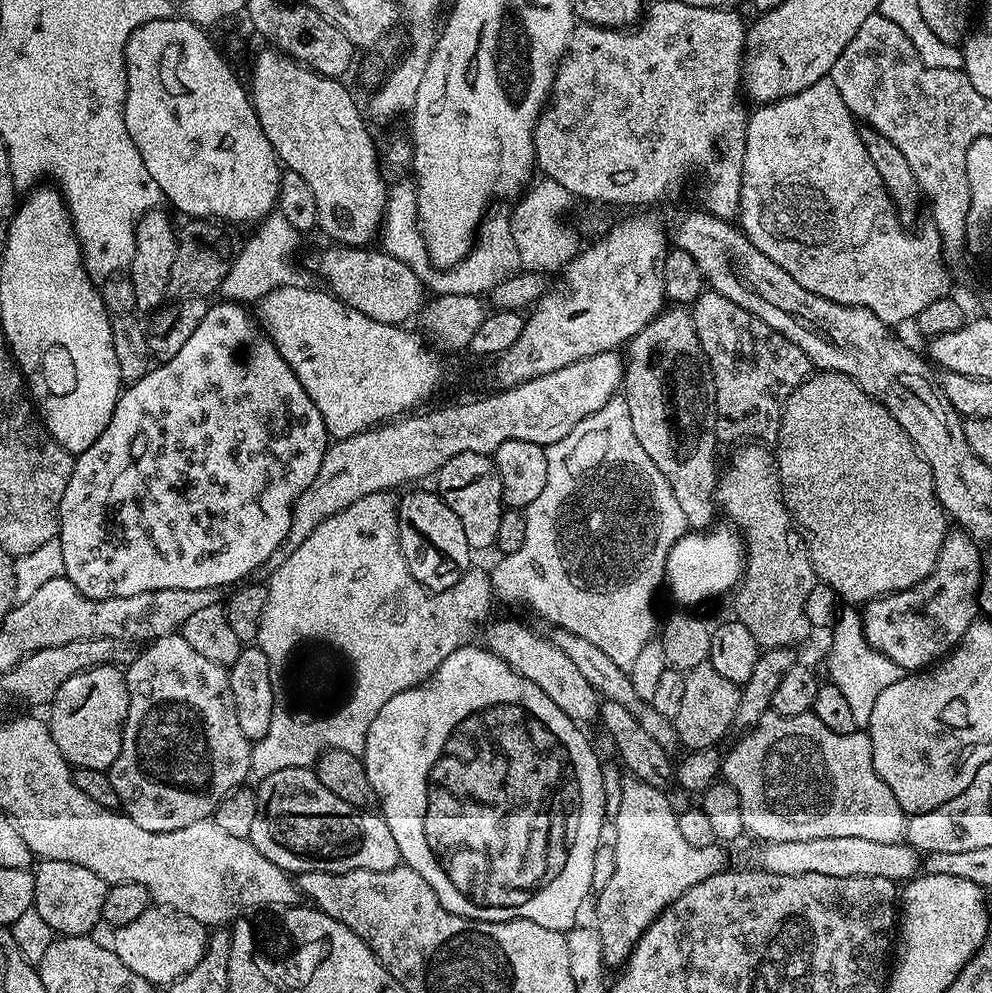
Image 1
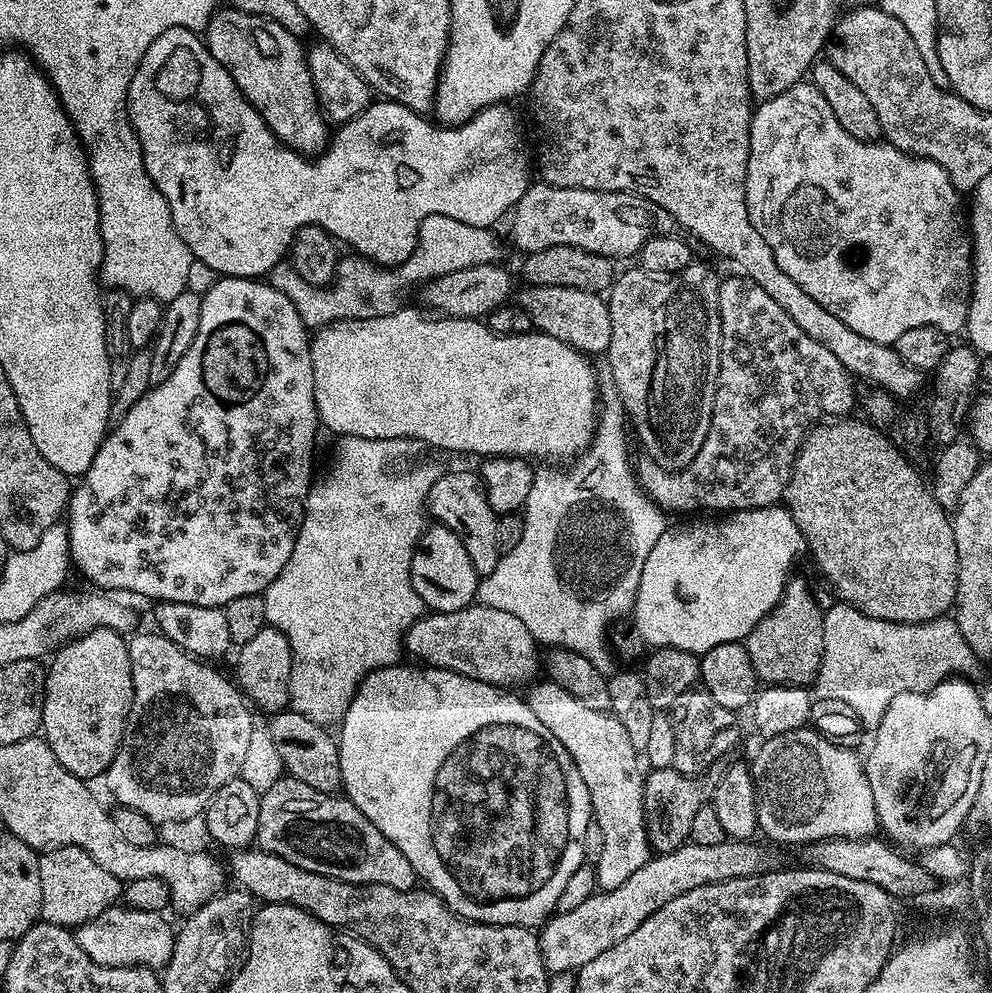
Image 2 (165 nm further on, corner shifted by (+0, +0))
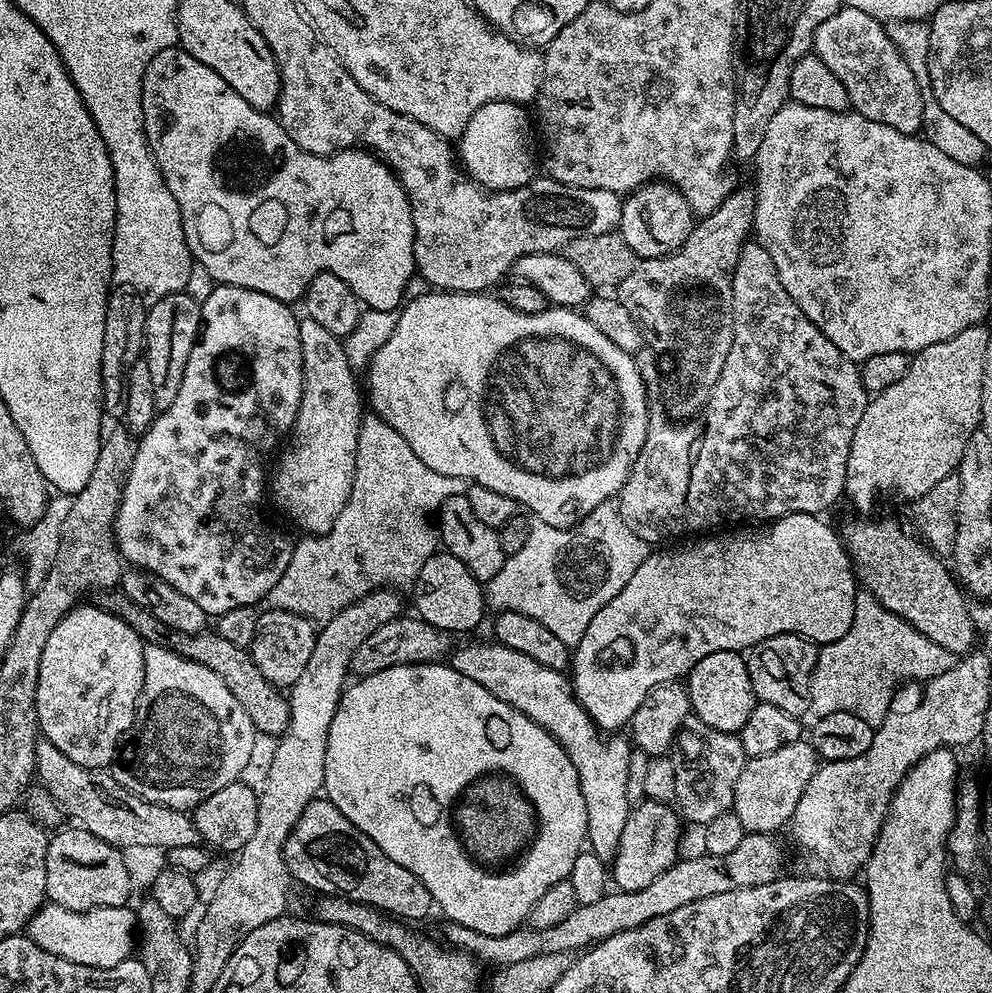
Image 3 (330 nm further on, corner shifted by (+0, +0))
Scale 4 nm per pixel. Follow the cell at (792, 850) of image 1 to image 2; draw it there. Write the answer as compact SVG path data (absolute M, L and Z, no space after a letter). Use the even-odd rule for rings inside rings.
M725 839L718 846L698 846L686 843L673 852L661 852L653 855L642 866L642 870L634 870L622 886L612 892L597 890L586 902L582 902L575 910L556 912L539 929L540 949L544 959L544 967L549 973L575 973L586 962L598 958L610 946L622 942L626 934L634 934L642 922L650 914L654 914L666 902L678 898L678 894L686 894L686 890L698 890L698 886L706 886L714 882L726 882L730 878L758 876L773 867L772 856L752 840Z

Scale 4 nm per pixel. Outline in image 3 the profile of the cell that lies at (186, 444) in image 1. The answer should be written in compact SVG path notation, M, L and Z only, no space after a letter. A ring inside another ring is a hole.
M217 284L216 289L210 294L210 298L202 301L200 306L200 323L202 325L200 335L196 338L196 345L190 350L190 358L186 358L186 370L182 378L182 386L178 389L174 402L170 402L170 406L163 410L157 411L154 422L145 430L144 435L139 437L136 445L136 453L132 459L132 469L128 472L128 477L122 489L122 498L118 506L118 514L116 515L116 547L120 549L120 555L133 568L144 568L147 572L153 572L158 578L162 578L170 586L174 586L174 590L182 590L182 594L186 594L186 598L191 598L193 602L198 602L198 606L202 606L202 610L206 610L209 617L217 618L227 611L234 610L235 607L246 607L248 605L259 605L259 600L263 601L268 593L274 590L274 586L278 582L278 578L282 578L282 574L286 574L286 566L290 566L290 558L294 547L293 537L288 537L286 533L279 532L274 525L268 524L268 520L264 517L264 492L266 496L266 472L264 476L264 459L268 456L268 451L279 442L280 439L287 437L292 431L292 425L296 422L298 414L298 406L302 402L302 390L304 389L304 363L302 362L302 338L300 337L300 320L291 312L289 305L278 298L270 298L270 294L262 294L258 290L250 290L242 286L230 286L229 284Z

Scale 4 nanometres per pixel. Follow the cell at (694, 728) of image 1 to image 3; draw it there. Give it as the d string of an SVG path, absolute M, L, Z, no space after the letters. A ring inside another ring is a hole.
M689 715L686 732L689 732L700 743L700 748L704 753L701 754L697 764L682 764L682 762L676 764L674 770L675 803L678 805L681 817L687 823L689 820L692 824L703 826L714 822L714 818L718 818L720 814L732 811L734 786L738 786L738 774L742 774L746 757L737 733L714 730L693 715Z

